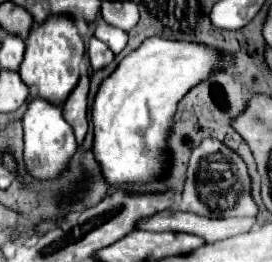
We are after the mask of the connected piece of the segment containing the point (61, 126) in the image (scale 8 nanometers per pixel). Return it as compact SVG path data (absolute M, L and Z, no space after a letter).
M33 98L29 102L25 118L23 118L23 130L25 130L25 150L23 150L23 156L25 156L25 164L27 164L29 174L35 180L59 178L61 172L67 170L67 166L71 162L71 156L77 150L77 142L75 142L73 130L63 120L61 106L49 104L49 102L41 100L41 98Z

